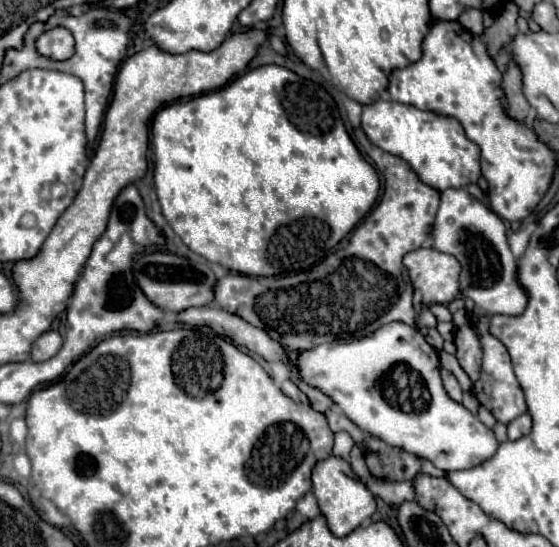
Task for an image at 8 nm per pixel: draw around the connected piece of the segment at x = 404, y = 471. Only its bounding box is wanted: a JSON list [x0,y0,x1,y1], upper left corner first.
[366,438,422,482]

